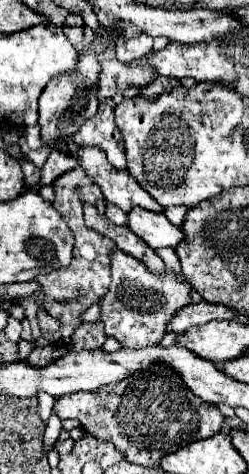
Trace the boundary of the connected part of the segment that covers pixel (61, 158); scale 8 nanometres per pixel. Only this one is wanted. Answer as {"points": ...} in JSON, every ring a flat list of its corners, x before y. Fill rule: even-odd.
{"points":[[52,151,50,153,50,157,46,159,46,163,44,163,44,167,40,169,40,173,42,173,42,177,40,177,40,185,36,185,34,189,40,189,40,187,44,187,44,185,50,185,58,175,62,175,64,171,70,171,70,169,74,169,74,167,78,167,80,163,78,163,78,159,72,155,68,155,68,153,62,153,62,151]]}

